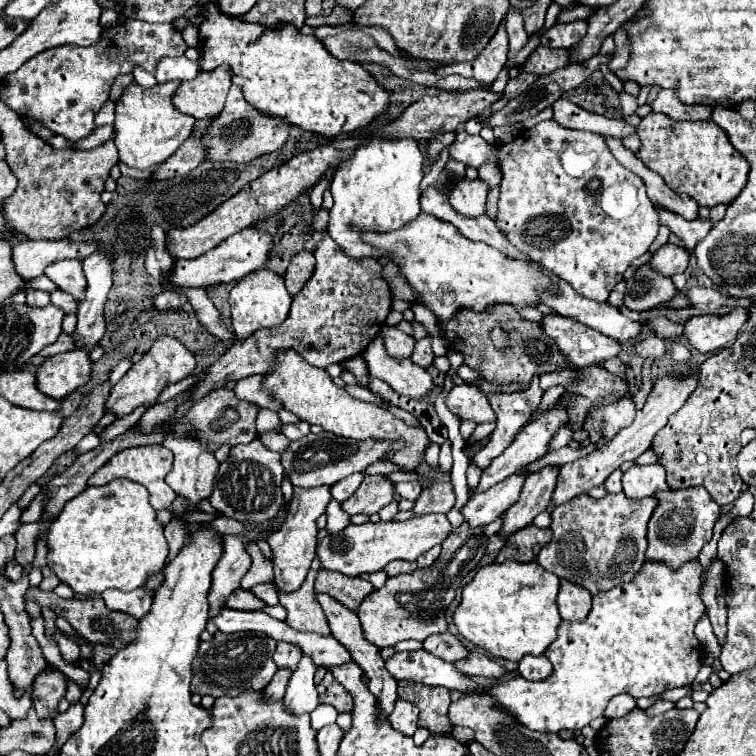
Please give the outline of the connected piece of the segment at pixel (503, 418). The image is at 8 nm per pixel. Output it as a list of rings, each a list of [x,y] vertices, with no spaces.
[[[538,375],[533,377],[532,385],[524,391],[488,393],[488,401],[490,401],[498,421],[496,421],[496,429],[490,435],[490,441],[486,443],[486,447],[480,449],[472,457],[474,465],[478,465],[480,469],[488,467],[490,461],[494,457],[498,457],[500,451],[504,451],[512,443],[516,431],[530,419],[532,411],[538,407],[542,393],[544,391],[538,385]]]

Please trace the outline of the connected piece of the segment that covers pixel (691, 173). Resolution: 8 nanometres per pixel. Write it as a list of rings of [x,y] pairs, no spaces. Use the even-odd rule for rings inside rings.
[[[648,113],[638,125],[638,137],[642,141],[642,147],[636,151],[636,157],[648,169],[656,171],[672,191],[690,195],[698,205],[706,205],[706,207],[714,207],[718,203],[728,205],[746,185],[746,177],[750,169],[748,161],[744,161],[744,157],[732,147],[732,143],[728,143],[724,131],[720,131],[720,127],[712,121],[674,121],[668,119],[668,115]]]

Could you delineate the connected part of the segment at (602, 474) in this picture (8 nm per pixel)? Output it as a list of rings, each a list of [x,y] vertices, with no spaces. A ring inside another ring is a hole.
[[[698,371],[692,373],[692,375],[686,375],[686,377],[682,377],[682,379],[676,379],[676,377],[670,377],[670,375],[662,375],[662,377],[656,381],[652,393],[648,395],[646,405],[636,413],[636,419],[634,419],[634,423],[632,423],[630,427],[622,429],[614,439],[610,439],[608,443],[604,443],[604,447],[592,451],[590,455],[580,457],[580,459],[572,461],[572,463],[562,465],[562,467],[560,467],[560,475],[558,475],[556,489],[554,489],[554,493],[552,493],[552,505],[548,505],[546,511],[550,513],[550,511],[554,511],[558,505],[572,501],[576,495],[588,493],[592,487],[602,485],[602,483],[608,479],[608,475],[610,475],[614,469],[618,469],[622,463],[634,461],[634,459],[640,457],[644,451],[648,451],[648,449],[652,447],[654,435],[668,423],[668,417],[670,417],[674,411],[678,411],[678,409],[684,405],[684,401],[688,399],[688,395],[694,391],[694,387],[696,387],[696,375],[698,375]]]

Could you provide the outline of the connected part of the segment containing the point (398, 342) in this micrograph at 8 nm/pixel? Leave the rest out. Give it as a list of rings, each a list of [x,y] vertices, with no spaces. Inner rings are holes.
[[[386,329],[384,331],[384,347],[392,359],[408,359],[414,351],[414,339],[402,331]]]

